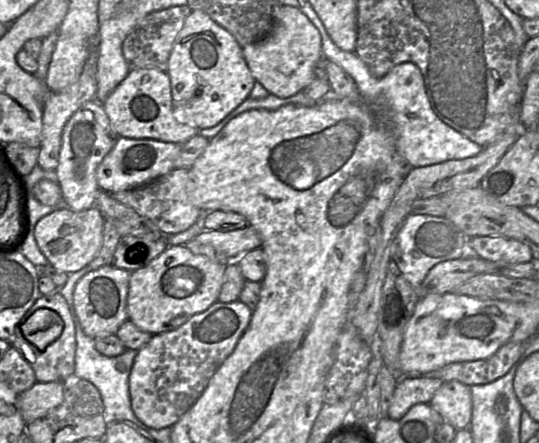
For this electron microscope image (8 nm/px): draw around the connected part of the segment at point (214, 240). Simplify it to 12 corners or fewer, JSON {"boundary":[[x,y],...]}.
{"boundary":[[251,225],[204,230],[195,239],[235,260],[262,243]]}

